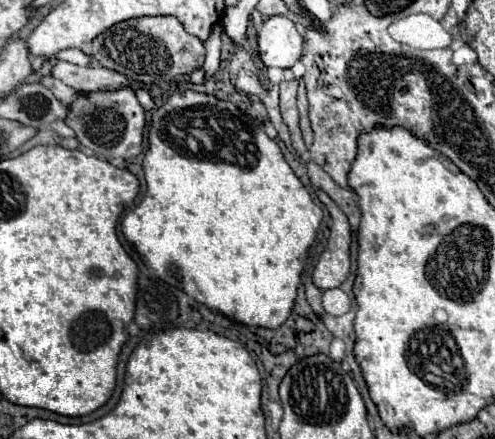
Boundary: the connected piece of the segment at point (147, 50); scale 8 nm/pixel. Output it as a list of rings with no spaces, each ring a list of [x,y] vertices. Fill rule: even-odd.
[[[143,16],[119,22],[99,34],[91,42],[91,56],[109,70],[117,70],[133,82],[153,84],[173,80],[181,74],[191,74],[203,66],[205,48],[199,38],[185,32],[183,24],[173,16]]]

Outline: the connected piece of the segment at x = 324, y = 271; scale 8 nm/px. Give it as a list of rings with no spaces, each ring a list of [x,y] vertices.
[[[317,190],[317,196],[327,206],[327,210],[333,218],[333,226],[331,226],[329,242],[313,270],[313,284],[319,290],[329,290],[329,288],[341,286],[341,282],[349,274],[351,230],[349,230],[349,222],[345,218],[345,214],[337,208],[337,204],[323,190]]]

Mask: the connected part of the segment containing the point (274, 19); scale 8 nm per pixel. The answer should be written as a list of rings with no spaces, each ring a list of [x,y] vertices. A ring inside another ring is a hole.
[[[271,16],[257,36],[259,56],[267,68],[291,68],[303,50],[303,36],[285,16]]]

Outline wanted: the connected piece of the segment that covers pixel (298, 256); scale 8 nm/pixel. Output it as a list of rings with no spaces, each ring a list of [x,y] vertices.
[[[181,90],[171,94],[161,108],[155,108],[151,112],[151,124],[149,124],[149,150],[143,158],[143,170],[145,170],[145,182],[147,192],[141,202],[132,209],[126,211],[121,220],[121,232],[133,245],[137,253],[143,258],[145,266],[155,270],[155,274],[171,284],[181,288],[185,294],[195,298],[197,302],[205,304],[211,310],[219,310],[227,318],[247,324],[247,326],[263,326],[263,328],[279,328],[291,314],[297,286],[301,280],[301,270],[307,260],[307,250],[315,240],[319,222],[323,218],[323,210],[313,202],[307,188],[301,184],[301,180],[295,176],[287,160],[283,158],[281,148],[275,140],[271,140],[265,134],[263,124],[257,124],[251,116],[243,114],[235,104],[223,102],[215,96],[195,92],[195,90]]]

